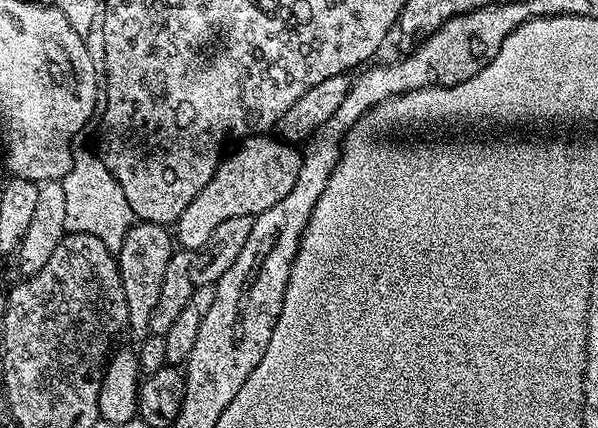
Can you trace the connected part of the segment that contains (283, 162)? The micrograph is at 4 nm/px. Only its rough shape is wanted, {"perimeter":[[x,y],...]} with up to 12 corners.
{"perimeter":[[268,133],[225,154],[174,224],[185,251],[261,215],[298,181],[302,151]]}

